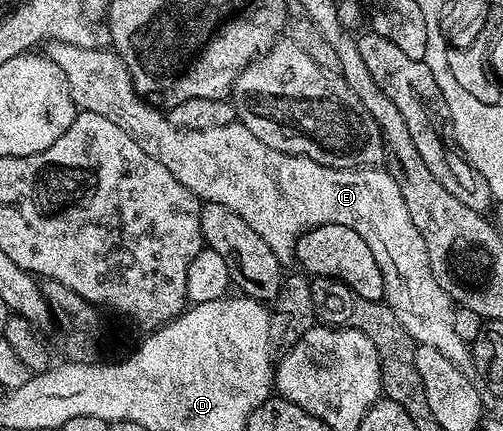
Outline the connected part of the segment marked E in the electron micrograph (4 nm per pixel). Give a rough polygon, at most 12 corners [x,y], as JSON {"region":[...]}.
{"region":[[51,42],[79,111],[112,120],[284,264],[352,228],[414,343],[472,350],[389,170],[268,148],[237,120],[177,130],[113,49]]}

